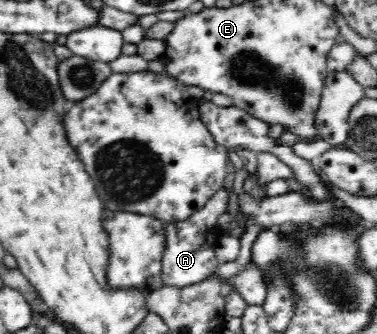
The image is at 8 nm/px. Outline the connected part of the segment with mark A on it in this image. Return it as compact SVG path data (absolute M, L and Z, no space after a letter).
M223 187L190 218L179 223L166 224L167 246L163 250L161 266L161 278L165 285L182 288L214 276L213 272L220 262L217 260L212 238L216 235L219 216L227 212L228 198L229 191Z

